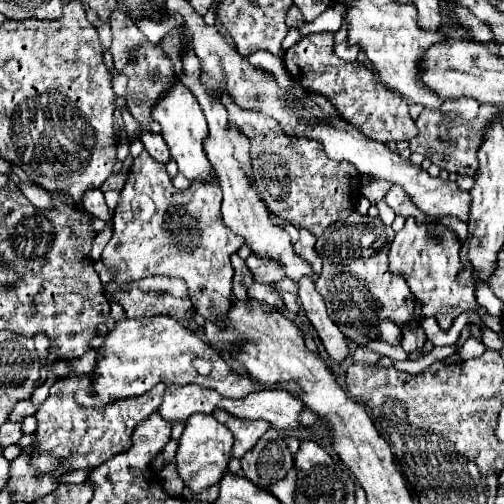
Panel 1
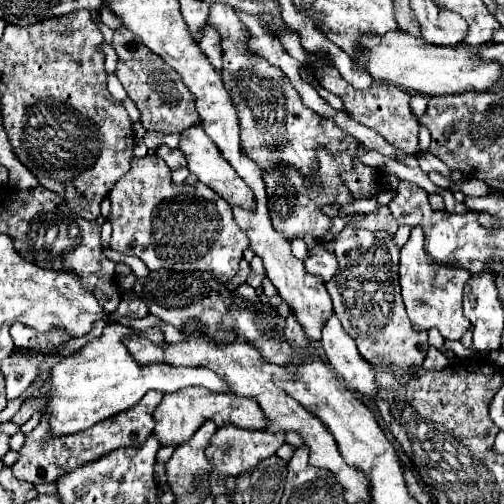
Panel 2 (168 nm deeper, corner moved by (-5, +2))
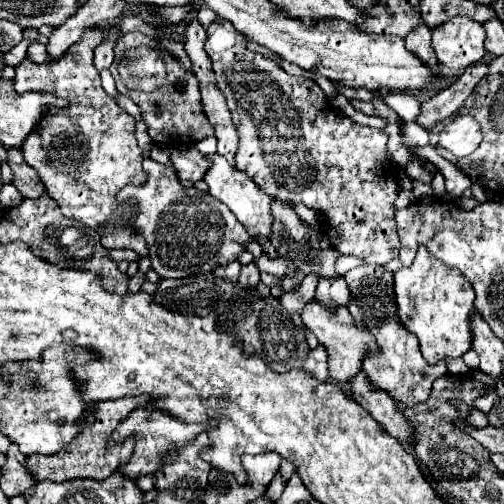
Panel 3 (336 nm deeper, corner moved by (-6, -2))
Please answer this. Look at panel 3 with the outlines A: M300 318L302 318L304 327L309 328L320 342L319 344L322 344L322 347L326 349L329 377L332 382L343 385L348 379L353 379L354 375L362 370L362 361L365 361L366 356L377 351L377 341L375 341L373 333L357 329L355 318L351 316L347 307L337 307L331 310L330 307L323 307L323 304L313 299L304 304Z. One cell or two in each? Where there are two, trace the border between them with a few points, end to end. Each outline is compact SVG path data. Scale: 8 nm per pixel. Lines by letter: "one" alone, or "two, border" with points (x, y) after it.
A: one

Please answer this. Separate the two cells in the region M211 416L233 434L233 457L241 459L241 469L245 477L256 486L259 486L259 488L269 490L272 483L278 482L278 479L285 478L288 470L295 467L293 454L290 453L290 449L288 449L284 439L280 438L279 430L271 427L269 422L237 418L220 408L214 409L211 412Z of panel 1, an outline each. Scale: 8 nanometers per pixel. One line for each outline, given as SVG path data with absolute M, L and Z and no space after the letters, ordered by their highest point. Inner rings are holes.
M220 408L214 409L211 416L233 434L234 445L232 452L233 457L237 459L243 458L243 454L246 454L248 449L253 448L261 435L265 434L265 431L268 431L271 427L269 422L237 418Z
M274 427L265 431L255 446L243 454L241 464L245 477L264 490L269 490L272 483L285 478L288 470L295 467L293 454Z

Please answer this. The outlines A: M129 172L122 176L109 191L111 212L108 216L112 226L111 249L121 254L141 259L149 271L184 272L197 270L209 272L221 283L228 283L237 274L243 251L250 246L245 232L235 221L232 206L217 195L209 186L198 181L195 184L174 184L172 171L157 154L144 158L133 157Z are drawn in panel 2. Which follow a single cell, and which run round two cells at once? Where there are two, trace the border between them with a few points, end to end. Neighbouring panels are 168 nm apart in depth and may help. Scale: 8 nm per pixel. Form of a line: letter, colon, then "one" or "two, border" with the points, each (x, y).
A: one

